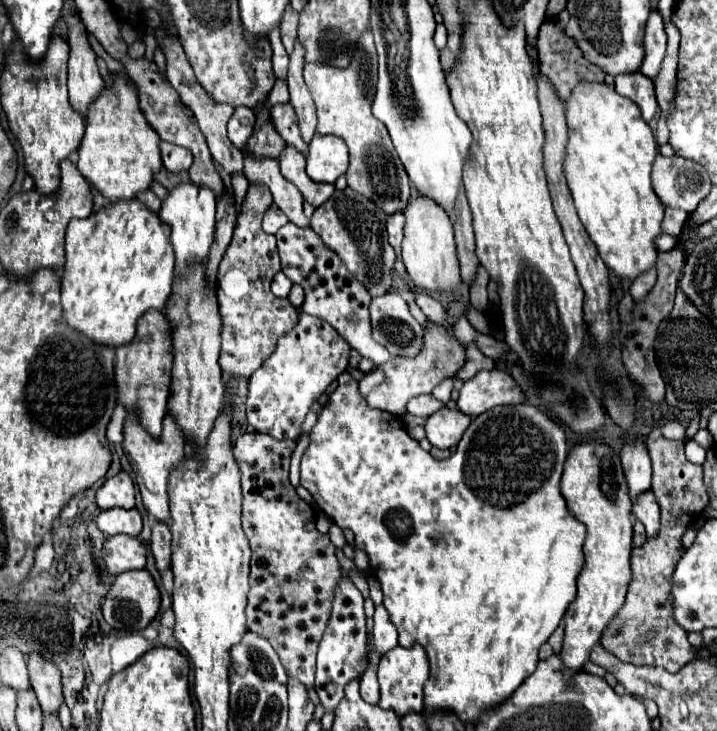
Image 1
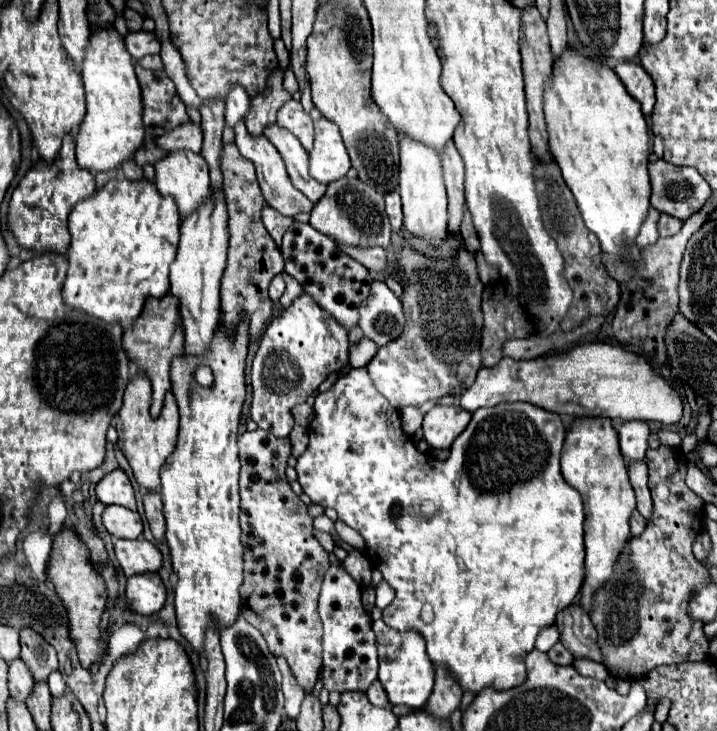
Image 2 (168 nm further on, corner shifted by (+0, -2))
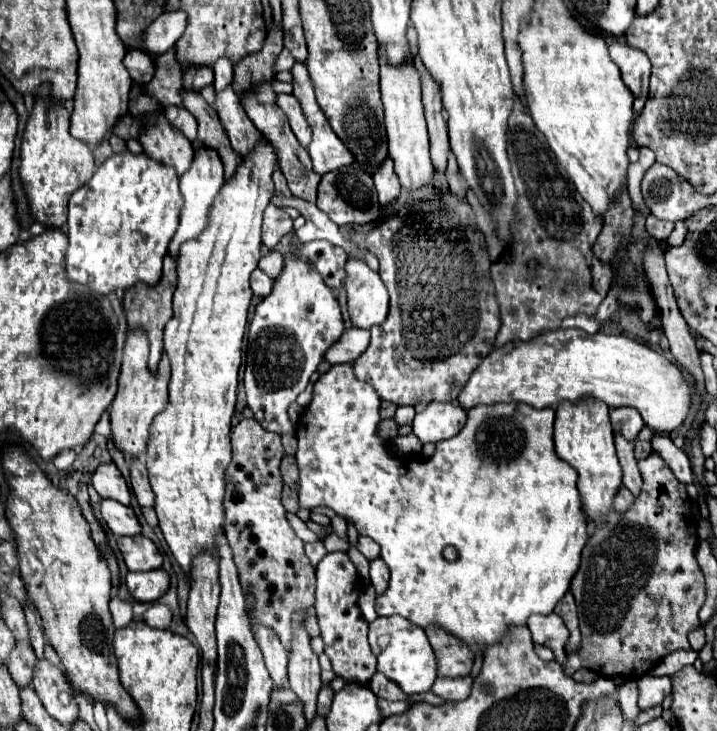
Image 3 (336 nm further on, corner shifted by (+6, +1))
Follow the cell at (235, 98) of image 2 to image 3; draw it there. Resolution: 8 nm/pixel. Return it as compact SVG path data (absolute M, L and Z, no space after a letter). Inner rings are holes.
M220 59L214 63L214 89L216 93L224 91L228 85L232 85L234 81L234 67L228 59Z

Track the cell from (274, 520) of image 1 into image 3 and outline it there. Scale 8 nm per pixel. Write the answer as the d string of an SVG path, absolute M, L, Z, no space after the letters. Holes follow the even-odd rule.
M242 419L230 433L232 461L226 467L226 523L224 535L238 567L244 595L252 601L252 621L278 633L282 645L290 653L292 645L292 613L302 609L304 629L310 637L318 637L316 617L308 613L314 605L314 567L304 553L304 541L294 533L280 503L282 477L280 461L284 449L278 433L264 431L256 419Z

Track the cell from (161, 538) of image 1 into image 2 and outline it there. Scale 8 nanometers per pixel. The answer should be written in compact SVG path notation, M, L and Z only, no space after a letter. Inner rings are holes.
M148 492L144 496L144 512L146 512L146 520L150 524L150 530L154 534L154 538L164 540L164 532L166 532L166 524L164 524L164 516L162 516L162 500L158 492Z

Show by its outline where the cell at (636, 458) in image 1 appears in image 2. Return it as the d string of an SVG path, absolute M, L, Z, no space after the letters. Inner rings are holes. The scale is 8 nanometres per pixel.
M640 420L622 422L618 434L620 434L620 448L626 460L644 460L648 450L648 436L650 436L648 424Z

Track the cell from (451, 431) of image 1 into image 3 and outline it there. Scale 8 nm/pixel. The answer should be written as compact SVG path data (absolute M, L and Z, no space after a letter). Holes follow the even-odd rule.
M430 403L414 417L414 435L422 443L438 443L454 437L466 423L466 411L452 403Z

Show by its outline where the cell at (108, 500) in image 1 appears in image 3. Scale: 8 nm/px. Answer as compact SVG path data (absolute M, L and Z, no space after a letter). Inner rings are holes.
M114 463L100 465L92 475L92 485L102 499L114 499L122 505L130 505L128 485Z

